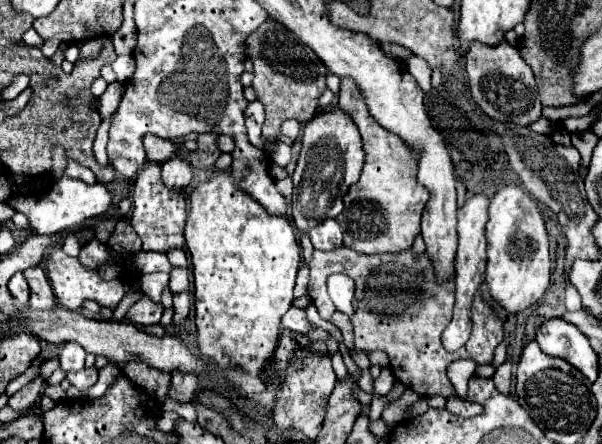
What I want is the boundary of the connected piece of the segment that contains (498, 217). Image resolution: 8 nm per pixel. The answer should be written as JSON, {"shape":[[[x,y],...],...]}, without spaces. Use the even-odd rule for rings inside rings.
{"shape":[[[507,184],[493,196],[485,236],[487,236],[485,282],[489,284],[491,296],[507,312],[521,312],[539,302],[549,286],[551,276],[549,242],[545,232],[545,220],[539,212],[537,200],[521,184]]]}

